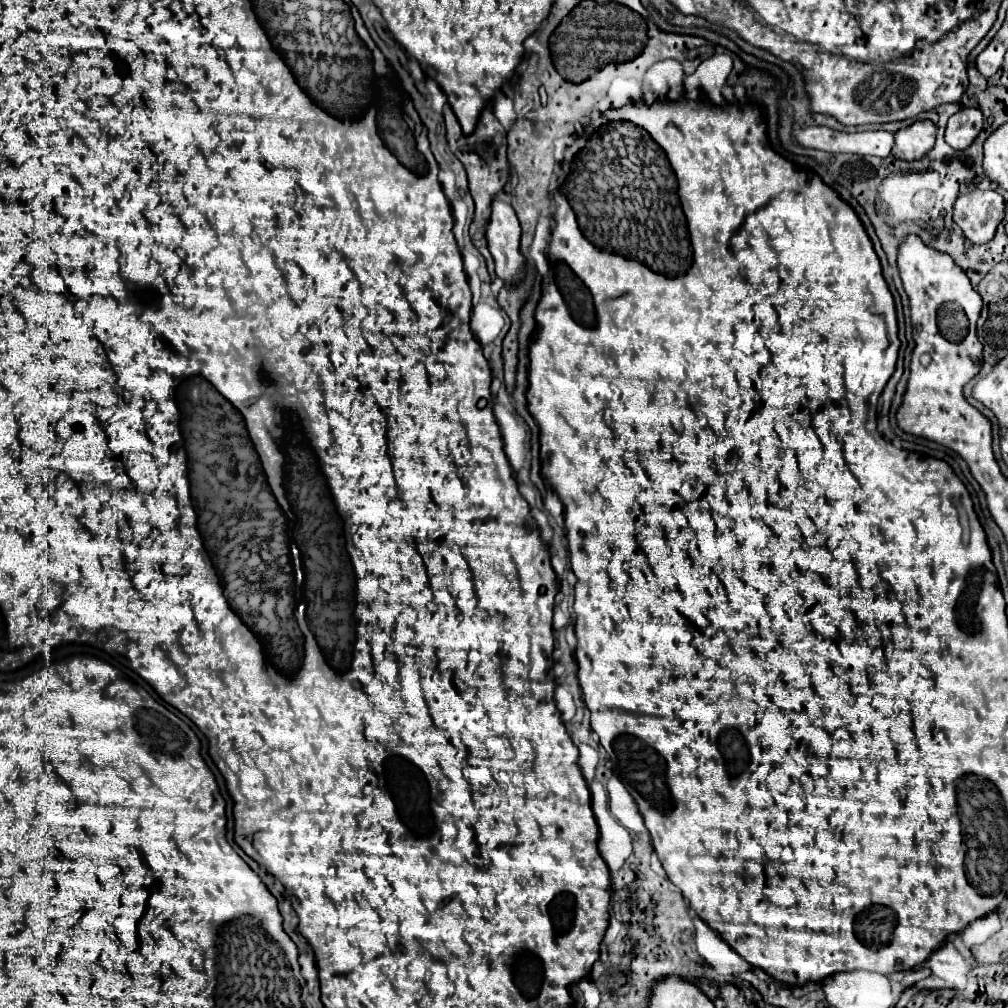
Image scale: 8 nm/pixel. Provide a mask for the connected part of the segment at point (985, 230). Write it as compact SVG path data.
M994 190L964 194L954 204L954 222L972 244L986 244L994 238L996 226L1004 220L1004 198Z

